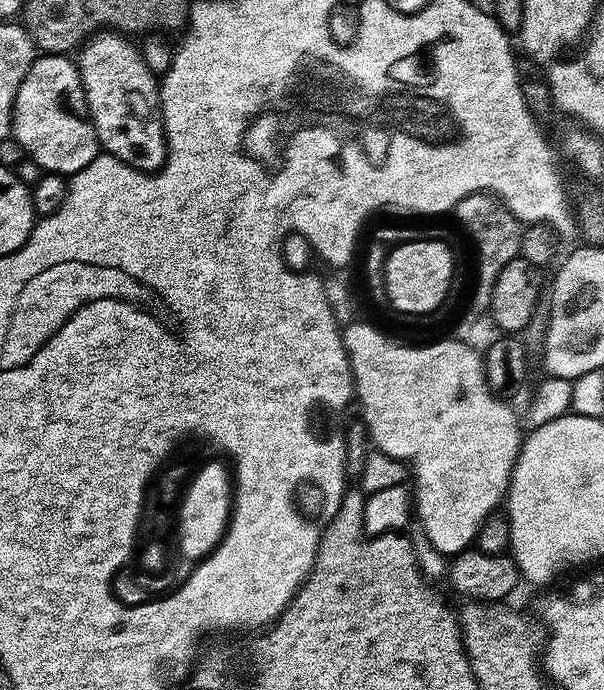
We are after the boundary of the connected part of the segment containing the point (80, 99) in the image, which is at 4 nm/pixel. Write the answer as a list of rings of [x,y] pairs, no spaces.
[[[40,54],[32,61],[26,78],[22,78],[22,86],[12,107],[11,135],[14,140],[16,136],[15,143],[24,149],[27,159],[38,162],[38,166],[45,172],[59,172],[68,178],[72,173],[90,166],[92,159],[101,151],[101,146],[96,140],[92,119],[88,117],[88,103],[80,81],[80,69],[71,55]]]

